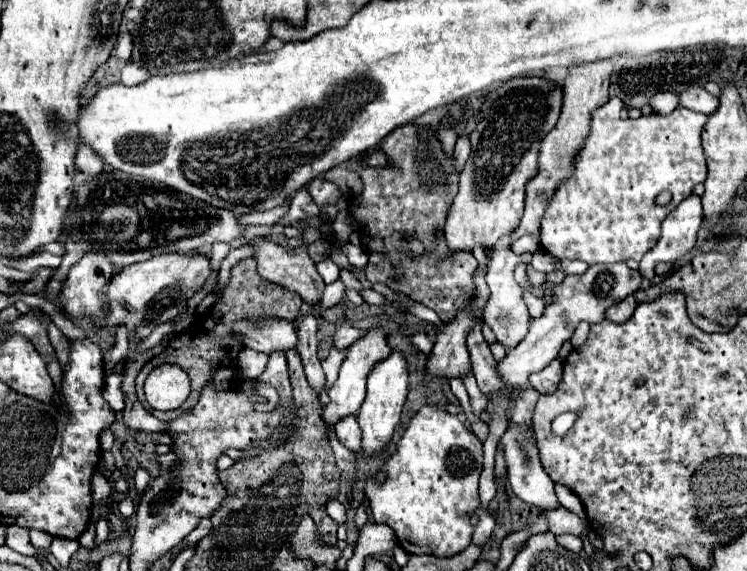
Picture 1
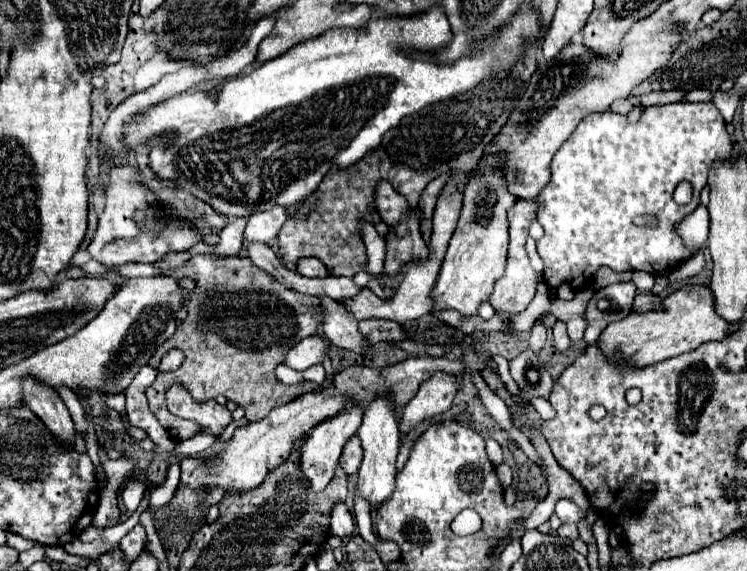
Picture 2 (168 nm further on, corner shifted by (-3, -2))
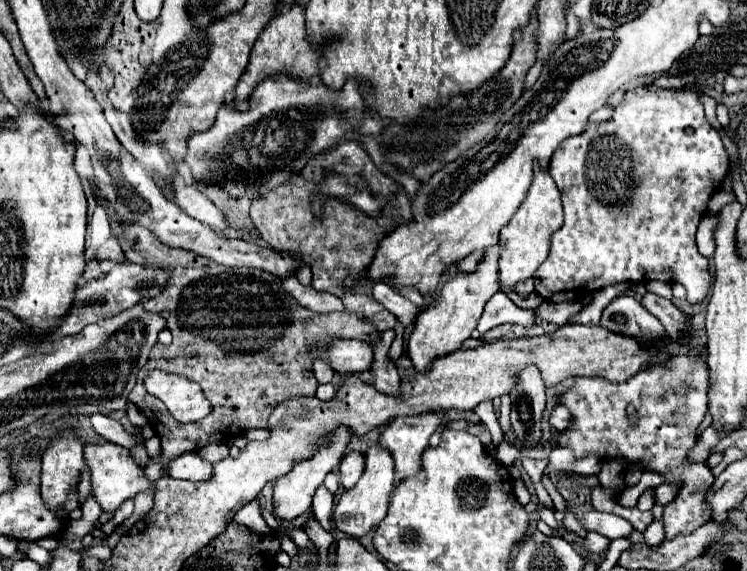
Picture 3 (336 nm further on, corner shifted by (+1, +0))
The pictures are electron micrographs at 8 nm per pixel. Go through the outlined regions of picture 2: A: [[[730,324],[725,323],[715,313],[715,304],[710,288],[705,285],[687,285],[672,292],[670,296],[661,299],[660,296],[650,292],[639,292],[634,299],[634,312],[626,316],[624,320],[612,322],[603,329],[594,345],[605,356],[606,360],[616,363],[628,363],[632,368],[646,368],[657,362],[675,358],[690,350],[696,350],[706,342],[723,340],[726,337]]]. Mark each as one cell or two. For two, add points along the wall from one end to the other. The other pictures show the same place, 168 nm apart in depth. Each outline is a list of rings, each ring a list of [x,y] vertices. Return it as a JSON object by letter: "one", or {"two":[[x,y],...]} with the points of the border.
{"A":{"two":[[663,299],[663,307],[660,310],[634,311]]}}

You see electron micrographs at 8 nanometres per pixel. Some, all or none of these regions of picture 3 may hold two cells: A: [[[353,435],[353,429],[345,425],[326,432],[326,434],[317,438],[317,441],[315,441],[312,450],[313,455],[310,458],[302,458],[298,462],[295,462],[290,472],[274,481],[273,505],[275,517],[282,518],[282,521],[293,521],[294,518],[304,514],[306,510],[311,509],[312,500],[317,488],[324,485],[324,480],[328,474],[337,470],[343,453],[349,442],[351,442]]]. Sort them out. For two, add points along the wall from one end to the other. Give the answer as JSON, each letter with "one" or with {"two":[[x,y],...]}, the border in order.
{"A":"one"}

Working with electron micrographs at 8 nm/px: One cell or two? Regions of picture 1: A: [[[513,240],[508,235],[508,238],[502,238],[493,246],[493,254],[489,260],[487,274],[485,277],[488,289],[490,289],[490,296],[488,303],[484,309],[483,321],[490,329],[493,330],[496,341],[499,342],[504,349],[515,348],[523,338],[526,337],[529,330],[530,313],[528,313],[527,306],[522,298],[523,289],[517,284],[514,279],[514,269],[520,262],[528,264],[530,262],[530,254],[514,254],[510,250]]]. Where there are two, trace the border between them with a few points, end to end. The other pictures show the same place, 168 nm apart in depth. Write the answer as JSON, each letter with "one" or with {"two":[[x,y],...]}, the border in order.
{"A":"one"}

